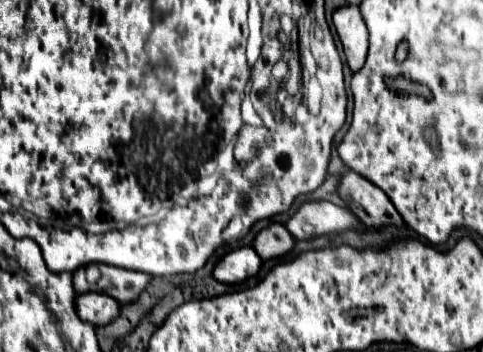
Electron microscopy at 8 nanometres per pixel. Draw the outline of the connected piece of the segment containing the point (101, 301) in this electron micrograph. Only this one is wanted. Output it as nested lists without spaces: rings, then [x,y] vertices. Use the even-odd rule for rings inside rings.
[[[83,293],[77,297],[77,313],[83,321],[99,327],[109,325],[121,315],[121,303],[109,295],[101,293]]]

